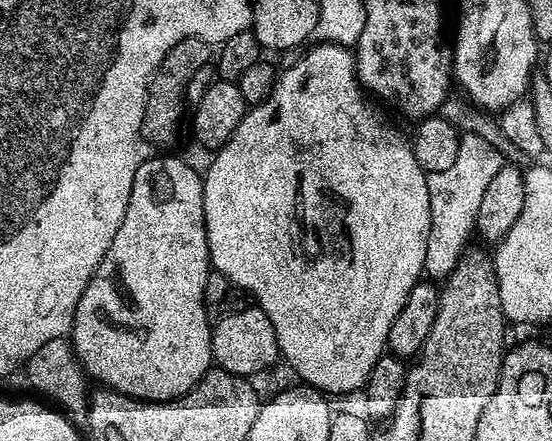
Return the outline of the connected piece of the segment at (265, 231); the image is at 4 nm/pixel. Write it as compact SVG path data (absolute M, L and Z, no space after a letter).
M318 42L314 46L311 52L304 53L291 68L286 68L283 72L281 69L266 101L253 105L240 126L236 126L232 138L228 138L225 146L213 153L214 161L207 166L206 172L204 168L202 197L211 269L224 274L224 278L235 289L243 288L254 295L253 303L262 308L275 331L281 359L286 359L287 366L302 379L299 381L311 389L334 397L354 392L357 388L358 391L365 389L368 374L372 374L372 366L376 366L376 362L387 351L388 330L392 330L392 322L396 322L396 314L400 314L404 298L408 298L412 286L423 279L429 234L429 194L427 173L420 170L420 162L416 162L410 140L402 137L382 117L381 110L377 108L379 105L358 81L353 51L339 43Z

